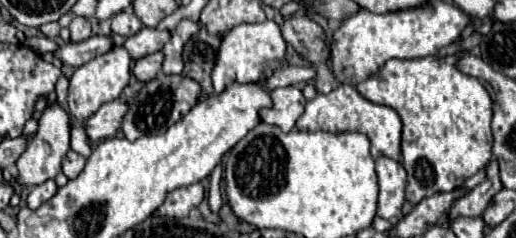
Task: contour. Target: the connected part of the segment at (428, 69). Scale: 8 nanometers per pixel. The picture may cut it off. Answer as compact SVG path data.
M455 52L445 58L437 56L425 56L425 58L411 58L411 60L389 60L377 74L357 84L357 90L361 96L375 104L383 104L393 108L401 122L403 122L403 134L401 134L401 158L403 168L407 172L407 200L411 204L419 204L421 200L439 194L439 192L451 192L457 186L461 186L467 178L471 178L475 172L483 170L491 162L491 118L493 118L493 102L485 86L469 76L463 74L457 68L457 62L467 52Z

